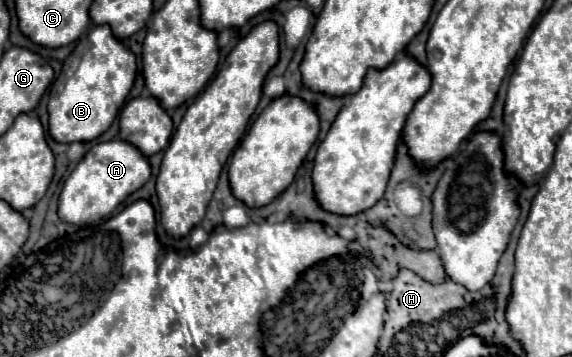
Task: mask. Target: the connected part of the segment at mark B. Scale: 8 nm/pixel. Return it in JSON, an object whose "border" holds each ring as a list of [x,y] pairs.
{"border":[[[107,24],[93,26],[85,38],[79,40],[74,51],[63,63],[61,73],[49,88],[48,115],[49,132],[57,142],[89,142],[101,136],[115,120],[119,110],[123,108],[137,74],[137,58],[135,54],[123,46],[123,42],[111,32]]]}

